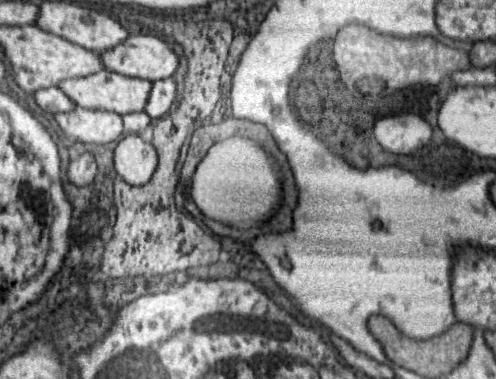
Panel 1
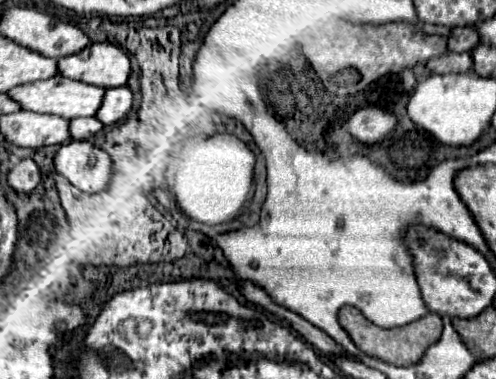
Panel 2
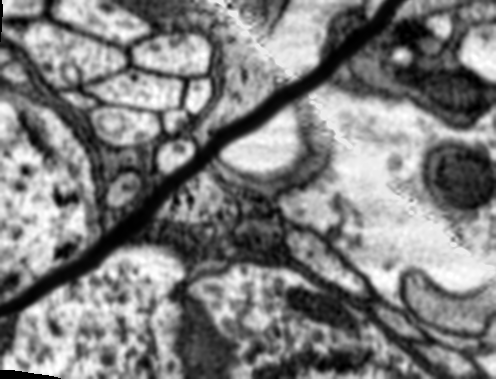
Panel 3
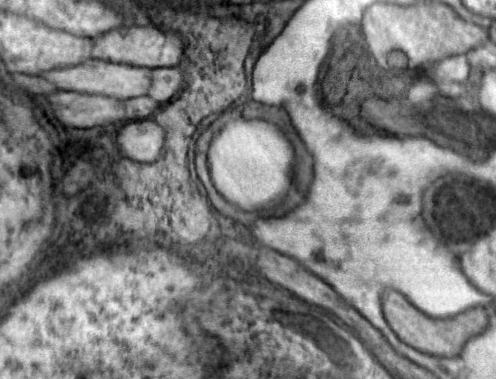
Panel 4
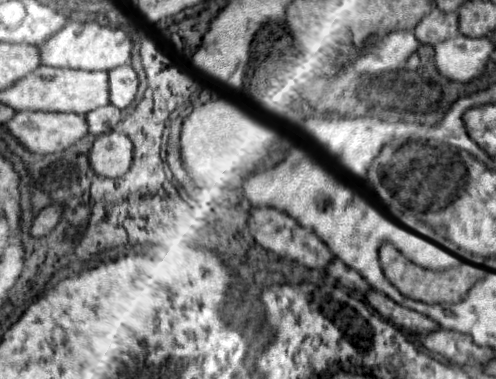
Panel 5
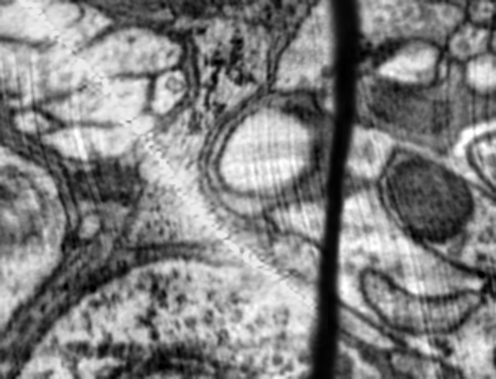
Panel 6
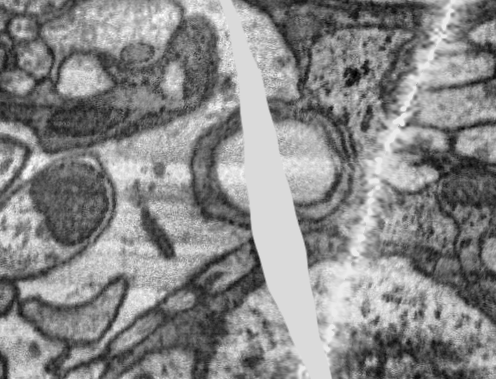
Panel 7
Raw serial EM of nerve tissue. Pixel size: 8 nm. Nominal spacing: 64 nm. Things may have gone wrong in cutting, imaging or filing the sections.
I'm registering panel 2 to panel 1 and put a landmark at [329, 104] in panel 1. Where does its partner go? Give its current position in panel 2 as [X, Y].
[302, 99]

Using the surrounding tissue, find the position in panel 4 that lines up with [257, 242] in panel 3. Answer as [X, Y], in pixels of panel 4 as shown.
[240, 264]

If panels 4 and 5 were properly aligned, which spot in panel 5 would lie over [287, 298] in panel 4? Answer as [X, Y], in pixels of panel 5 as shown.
[290, 267]

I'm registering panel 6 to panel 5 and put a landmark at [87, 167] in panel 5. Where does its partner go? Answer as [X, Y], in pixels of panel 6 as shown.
[140, 176]

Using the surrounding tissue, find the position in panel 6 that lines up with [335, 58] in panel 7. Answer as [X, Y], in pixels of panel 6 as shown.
[242, 53]

